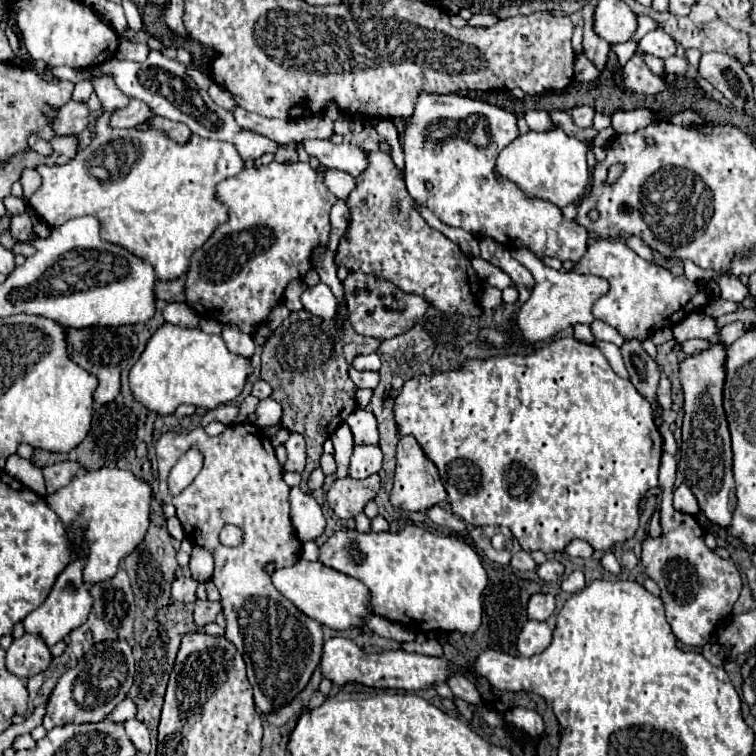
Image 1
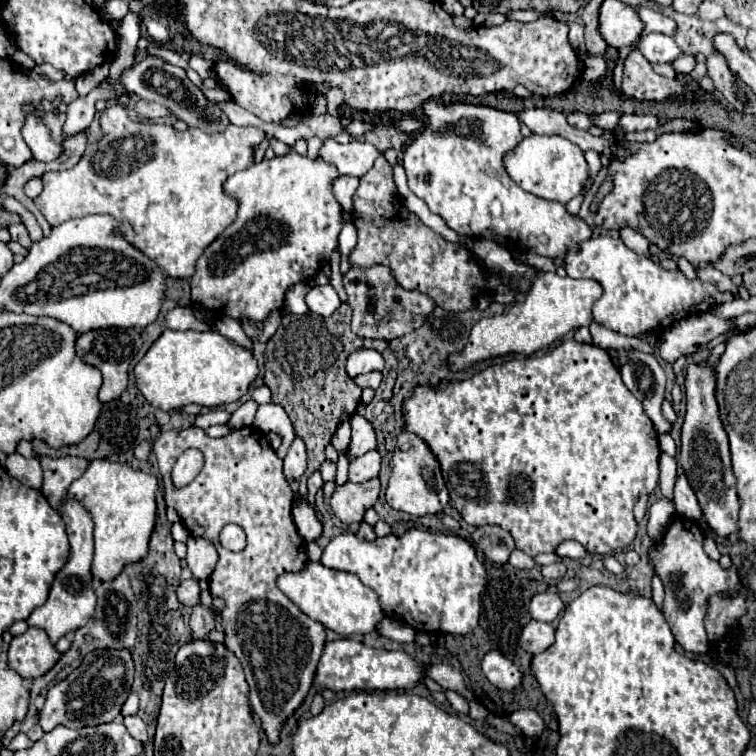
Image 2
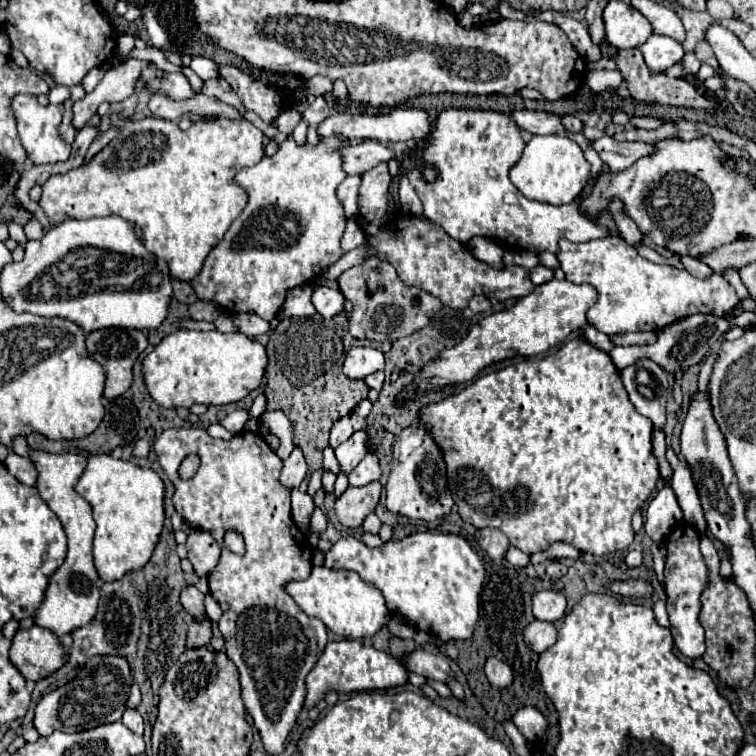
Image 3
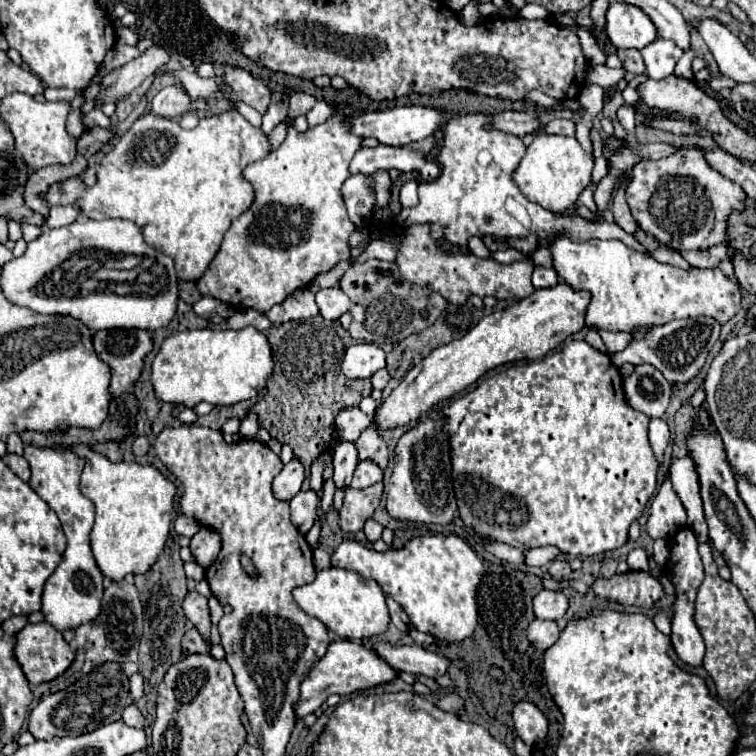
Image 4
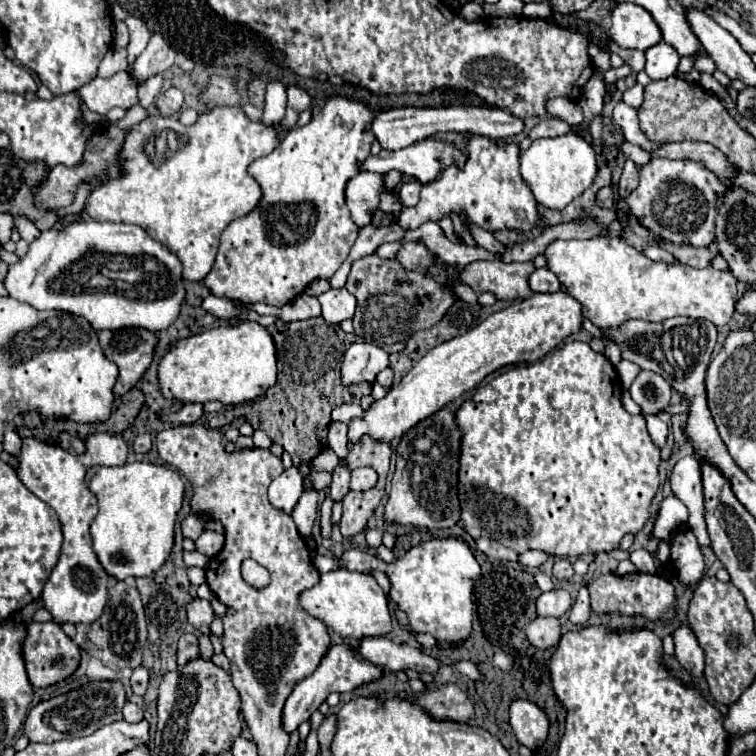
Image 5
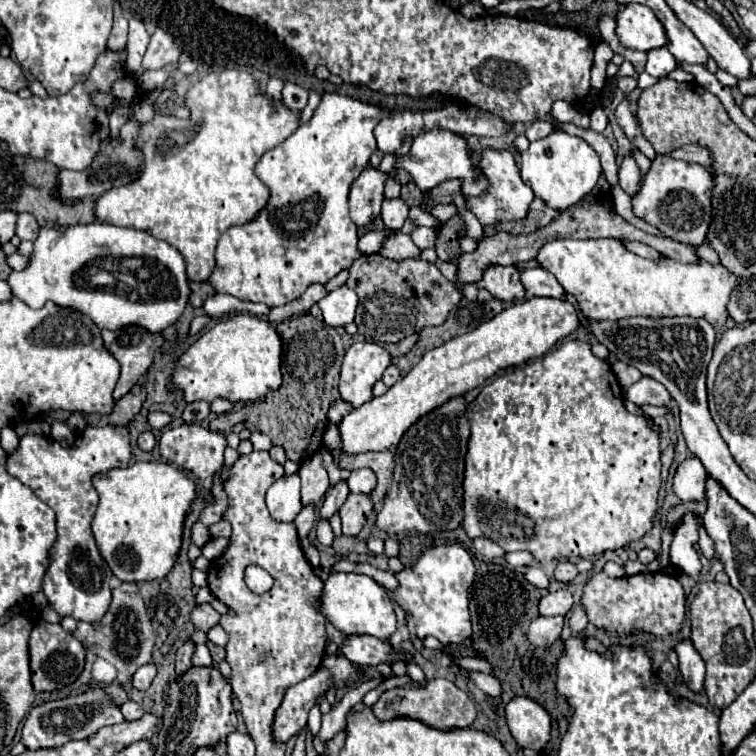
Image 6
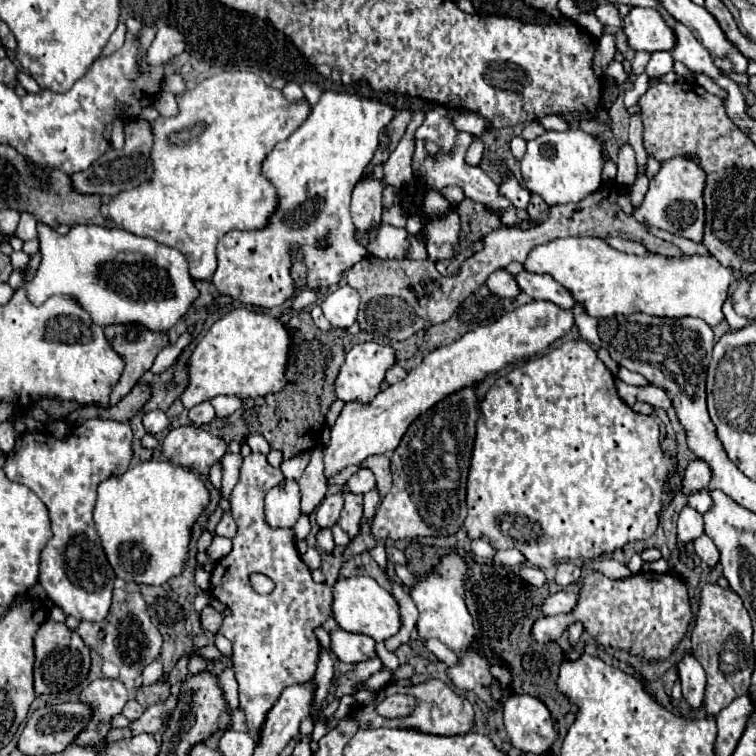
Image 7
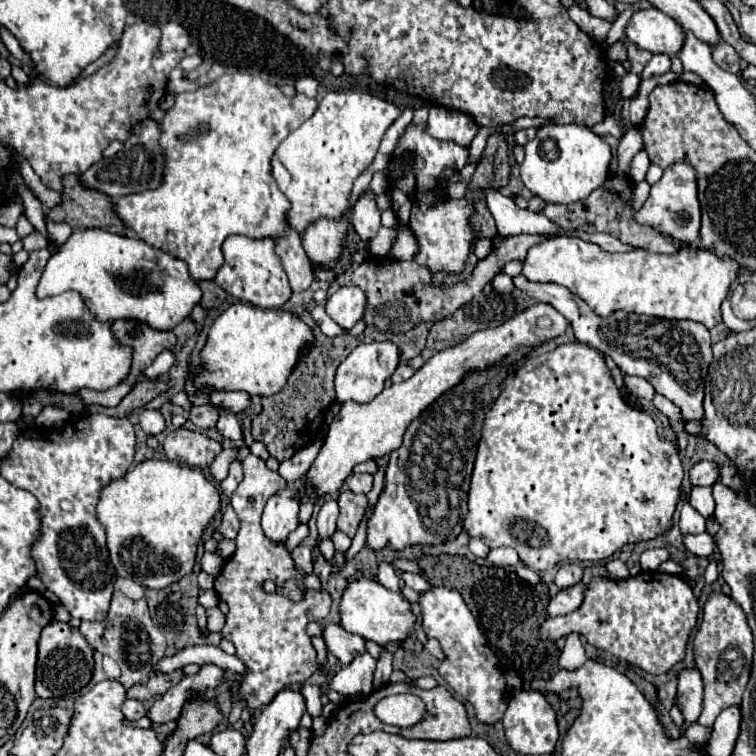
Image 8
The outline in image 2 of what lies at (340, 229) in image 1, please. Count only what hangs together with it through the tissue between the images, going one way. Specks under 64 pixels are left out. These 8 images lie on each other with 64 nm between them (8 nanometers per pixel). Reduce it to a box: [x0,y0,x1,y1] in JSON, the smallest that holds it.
[330,248,348,303]

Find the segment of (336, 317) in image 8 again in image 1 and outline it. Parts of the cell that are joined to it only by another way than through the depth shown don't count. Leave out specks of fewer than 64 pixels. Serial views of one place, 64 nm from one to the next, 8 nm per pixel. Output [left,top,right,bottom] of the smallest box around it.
[300,284,336,320]

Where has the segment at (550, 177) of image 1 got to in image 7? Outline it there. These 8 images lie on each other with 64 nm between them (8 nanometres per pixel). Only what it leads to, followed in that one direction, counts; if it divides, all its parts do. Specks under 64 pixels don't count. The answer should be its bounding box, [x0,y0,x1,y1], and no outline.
[520,128,604,206]

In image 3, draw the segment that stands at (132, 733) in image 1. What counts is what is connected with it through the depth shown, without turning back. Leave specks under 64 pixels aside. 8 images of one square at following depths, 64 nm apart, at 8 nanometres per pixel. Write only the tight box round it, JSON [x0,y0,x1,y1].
[122,710,144,734]

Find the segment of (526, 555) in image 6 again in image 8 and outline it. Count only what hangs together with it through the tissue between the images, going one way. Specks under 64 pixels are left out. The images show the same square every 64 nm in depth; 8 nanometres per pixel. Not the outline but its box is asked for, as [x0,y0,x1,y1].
[488,548,520,566]

